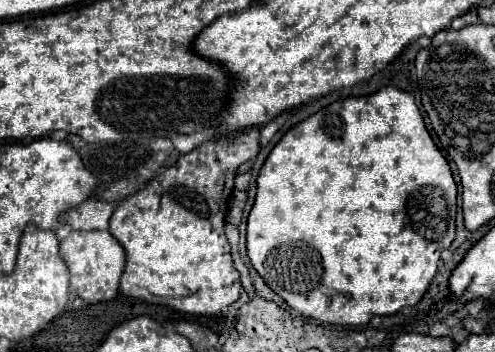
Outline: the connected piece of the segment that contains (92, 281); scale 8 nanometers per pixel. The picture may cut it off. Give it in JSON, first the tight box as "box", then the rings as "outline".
{"box":[61,232,125,304],"outline":[[[71,232],[61,242],[61,254],[71,272],[71,288],[79,298],[87,304],[99,304],[117,296],[119,280],[125,270],[125,250],[109,232]]]}

